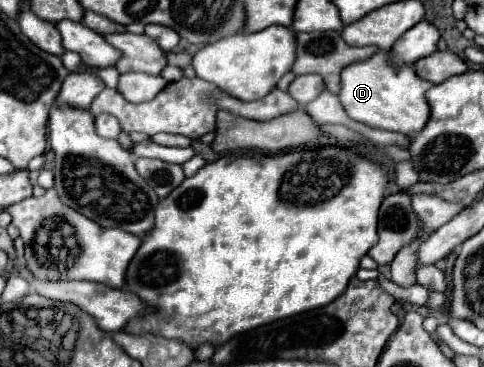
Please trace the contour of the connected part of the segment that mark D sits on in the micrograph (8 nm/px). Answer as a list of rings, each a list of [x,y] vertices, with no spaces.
[[[378,52],[364,62],[354,62],[342,70],[342,90],[338,94],[346,114],[370,128],[400,132],[404,136],[414,136],[428,122],[430,106],[426,92],[432,88],[428,80],[420,80],[414,68],[402,66],[392,68],[386,60],[386,52]]]

